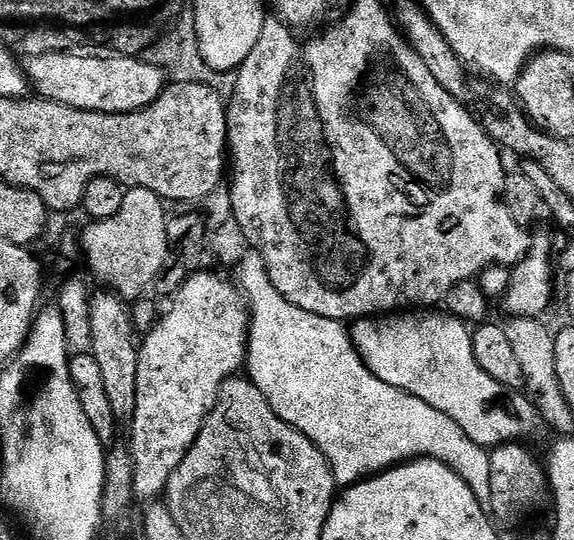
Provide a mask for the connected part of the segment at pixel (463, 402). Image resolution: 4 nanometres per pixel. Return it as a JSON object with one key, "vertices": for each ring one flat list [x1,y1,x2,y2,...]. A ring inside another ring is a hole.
{"vertices":[[404,310,398,314,364,316,354,321,349,331,359,357,373,375,381,378,381,382,413,394,421,398,421,402,429,402,429,406,453,418,453,422,457,422,457,426,461,426,461,430,483,448,490,450,504,442,522,441,526,428,540,427,539,411,522,391,508,390,481,370,477,358,473,358,472,329,456,316,449,316,443,310]]}

